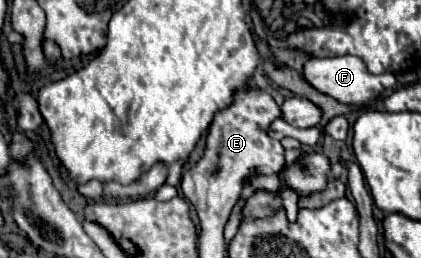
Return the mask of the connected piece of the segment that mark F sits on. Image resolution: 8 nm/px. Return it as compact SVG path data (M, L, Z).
M344 55L344 57L332 57L332 59L310 59L304 65L304 79L316 87L318 91L334 97L340 103L348 103L348 105L362 105L374 97L378 97L384 89L390 89L396 85L396 79L392 73L382 73L382 75L372 75L364 61L360 61L358 57L352 55Z

